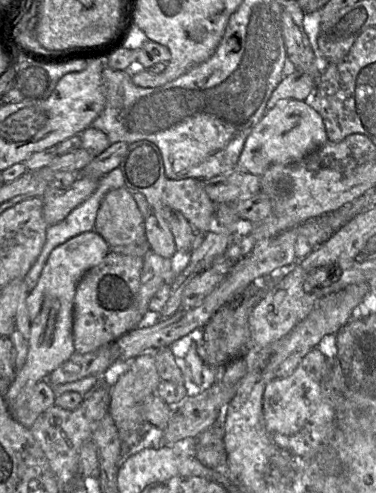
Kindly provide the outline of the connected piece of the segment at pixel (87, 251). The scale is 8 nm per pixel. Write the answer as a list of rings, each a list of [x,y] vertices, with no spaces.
[[[92,230],[70,238],[50,253],[36,286],[26,298],[30,324],[26,361],[2,395],[11,415],[26,403],[37,382],[47,379],[51,372],[75,353],[72,328],[77,285],[84,274],[98,265],[109,251],[110,246],[104,238]]]

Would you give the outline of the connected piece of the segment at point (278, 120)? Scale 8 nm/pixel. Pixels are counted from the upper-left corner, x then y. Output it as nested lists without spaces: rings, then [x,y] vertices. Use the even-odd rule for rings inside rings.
[[[281,100],[247,137],[236,168],[260,176],[270,165],[297,162],[327,141],[323,118],[310,104],[304,100]]]

